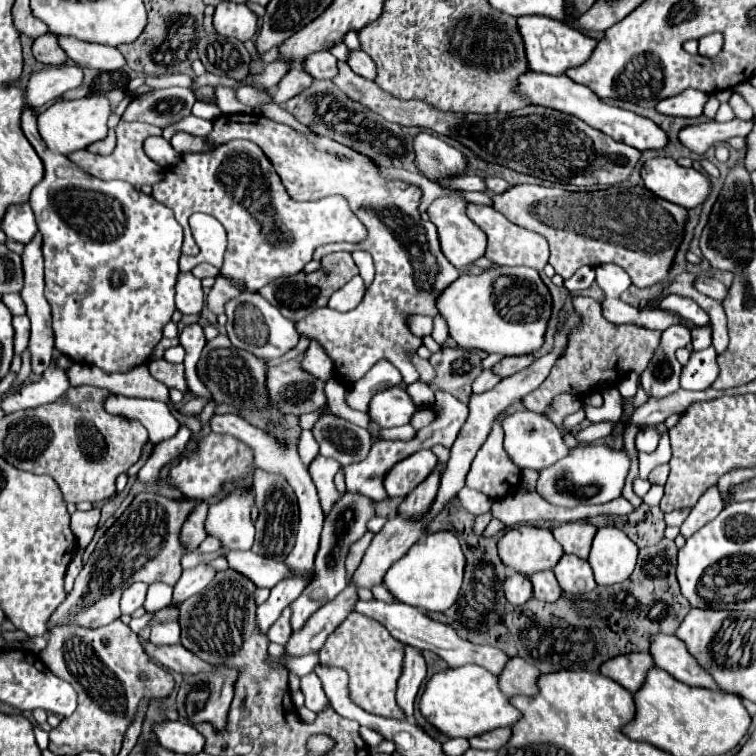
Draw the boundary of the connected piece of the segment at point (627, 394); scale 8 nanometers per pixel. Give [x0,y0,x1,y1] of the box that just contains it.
[617,372,640,399]

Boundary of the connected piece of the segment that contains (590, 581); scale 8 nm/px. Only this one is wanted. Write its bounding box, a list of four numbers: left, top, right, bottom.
[553,553,597,593]

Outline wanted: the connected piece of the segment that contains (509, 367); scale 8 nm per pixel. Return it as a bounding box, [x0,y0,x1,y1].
[493,355,535,377]

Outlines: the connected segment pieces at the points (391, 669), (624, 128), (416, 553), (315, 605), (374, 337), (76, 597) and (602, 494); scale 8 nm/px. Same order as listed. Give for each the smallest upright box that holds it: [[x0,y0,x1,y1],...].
[[319,613,405,719],[515,71,667,151],[383,531,465,611],[289,493,373,631],[171,114,451,387],[47,493,197,631],[537,443,631,507]]

